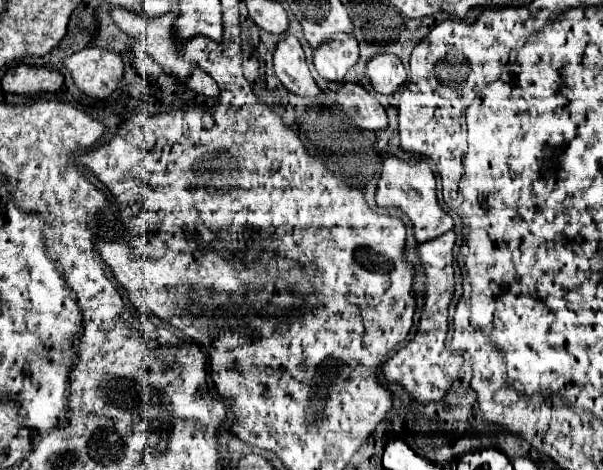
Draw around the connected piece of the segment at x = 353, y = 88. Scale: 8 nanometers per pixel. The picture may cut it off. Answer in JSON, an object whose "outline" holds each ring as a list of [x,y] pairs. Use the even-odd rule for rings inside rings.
{"outline":[[[342,83],[336,91],[336,101],[340,109],[360,127],[360,129],[386,129],[388,117],[378,99],[366,91],[360,83]]]}

